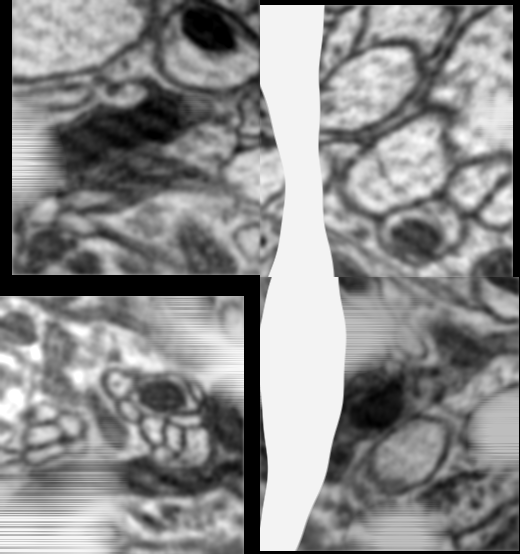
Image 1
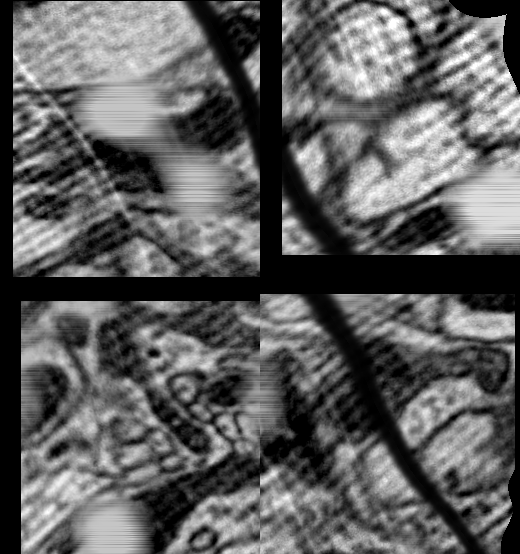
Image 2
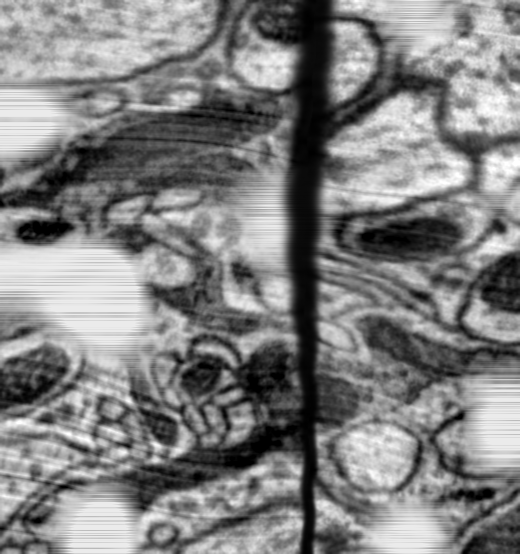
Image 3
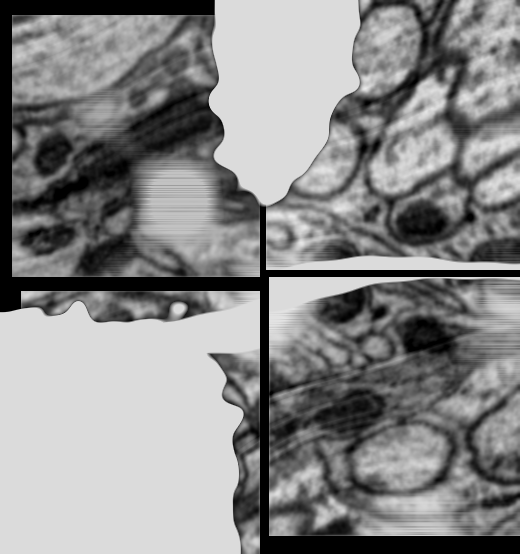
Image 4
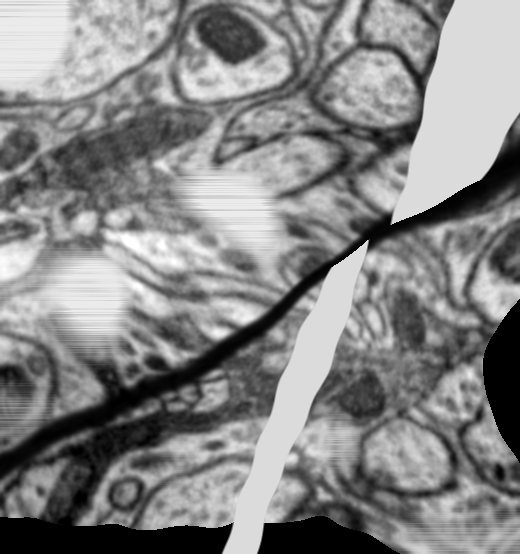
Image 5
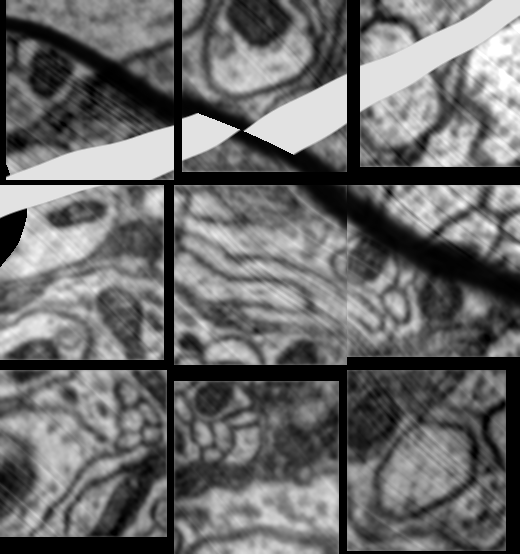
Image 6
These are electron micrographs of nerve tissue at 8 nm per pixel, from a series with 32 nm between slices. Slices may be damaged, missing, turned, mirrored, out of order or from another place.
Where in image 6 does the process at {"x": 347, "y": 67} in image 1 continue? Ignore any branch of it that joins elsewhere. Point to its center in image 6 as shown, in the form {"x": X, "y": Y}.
{"x": 404, "y": 96}

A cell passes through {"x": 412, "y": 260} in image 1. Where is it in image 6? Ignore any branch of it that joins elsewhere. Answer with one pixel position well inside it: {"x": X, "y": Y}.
{"x": 466, "y": 243}

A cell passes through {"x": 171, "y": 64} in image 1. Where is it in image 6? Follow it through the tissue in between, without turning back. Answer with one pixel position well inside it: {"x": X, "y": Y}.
{"x": 258, "y": 40}

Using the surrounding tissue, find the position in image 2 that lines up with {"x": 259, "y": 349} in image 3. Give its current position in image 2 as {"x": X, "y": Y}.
{"x": 264, "y": 357}

